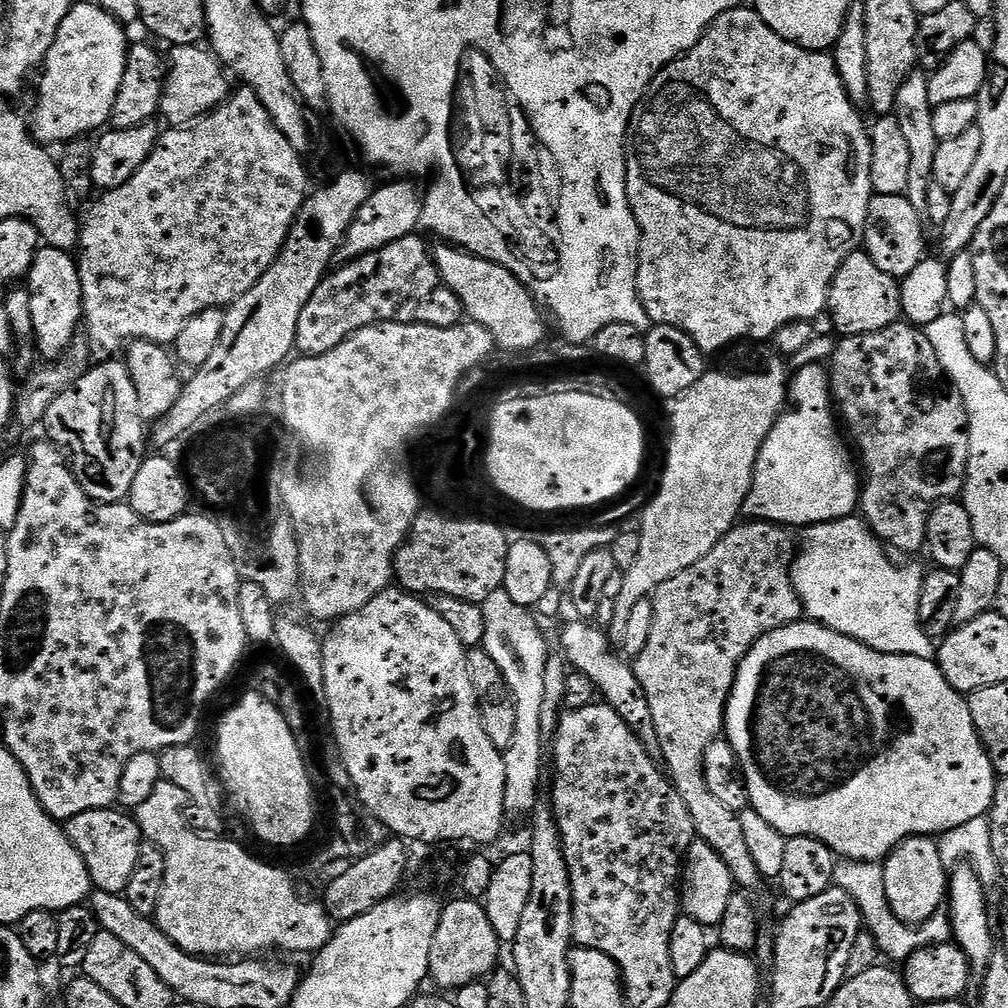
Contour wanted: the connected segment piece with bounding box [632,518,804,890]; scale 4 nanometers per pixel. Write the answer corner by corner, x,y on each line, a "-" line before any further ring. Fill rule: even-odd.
752,518
747,522
749,524
737,523
718,541
714,550
710,550
710,554
698,558
698,562
694,562
694,566
686,566
686,570
674,574
674,578
666,578
666,582
662,582
662,586
653,590
650,599
654,606
654,623
650,625
650,638
646,638
642,650
634,657
632,669
634,674
638,674
638,682
642,682
642,690
646,690
646,702
650,702
650,715
654,718
654,730
658,730
658,746
662,746
662,764
666,769
666,775
672,781
674,790
678,790
682,802
686,802
686,810
690,810
690,822
694,822
694,830
698,839
706,842
710,846
710,850
714,850
714,854
718,854
718,858
722,858
722,862
726,862
726,870
730,870
733,881
741,889
753,890
752,888
758,887
762,883
762,877
758,865
754,863
754,858
750,855
749,848
746,847
740,813
730,810
730,806
724,805
715,794
710,794
710,786
706,786
704,777
704,755
709,746
724,731
724,711
728,705
728,696
732,693
732,686
736,681
736,671
740,668
740,663
744,661
744,655
754,646
754,642
758,642
758,638
762,638
770,630
776,630
801,619
804,616
804,607
794,590
790,575
794,559
794,536
792,540
791,534
788,533
791,531
787,527
759,518

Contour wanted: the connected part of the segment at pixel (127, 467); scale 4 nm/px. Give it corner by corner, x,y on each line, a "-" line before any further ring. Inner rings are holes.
108,358
105,364
96,364
92,369
81,371
80,376
46,410
42,427
48,431
47,439
66,454
70,467
82,490
99,504
119,504
127,501
130,486
134,486
134,478
146,458
146,421
138,410
138,390
134,386
134,378
130,378
130,370
123,359

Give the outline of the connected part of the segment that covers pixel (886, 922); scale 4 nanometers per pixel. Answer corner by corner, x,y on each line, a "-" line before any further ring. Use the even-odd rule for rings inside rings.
841,859
834,870
835,887
846,890
850,898
858,906
862,917
863,927
870,935
876,939
876,944
892,960
902,962
907,956
918,948
924,948
927,944
947,944
949,943
952,926
943,911
933,913
932,917
924,921
923,924
909,926
903,924
890,910
888,899
886,898
886,886
884,885
884,869
879,863
870,860

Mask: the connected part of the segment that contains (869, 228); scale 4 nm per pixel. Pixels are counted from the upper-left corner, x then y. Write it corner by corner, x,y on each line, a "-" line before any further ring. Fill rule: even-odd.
873,195
864,227
863,251
886,274
903,278
914,270
914,266
921,264
926,259
924,252
925,217
908,201
907,195
878,196

